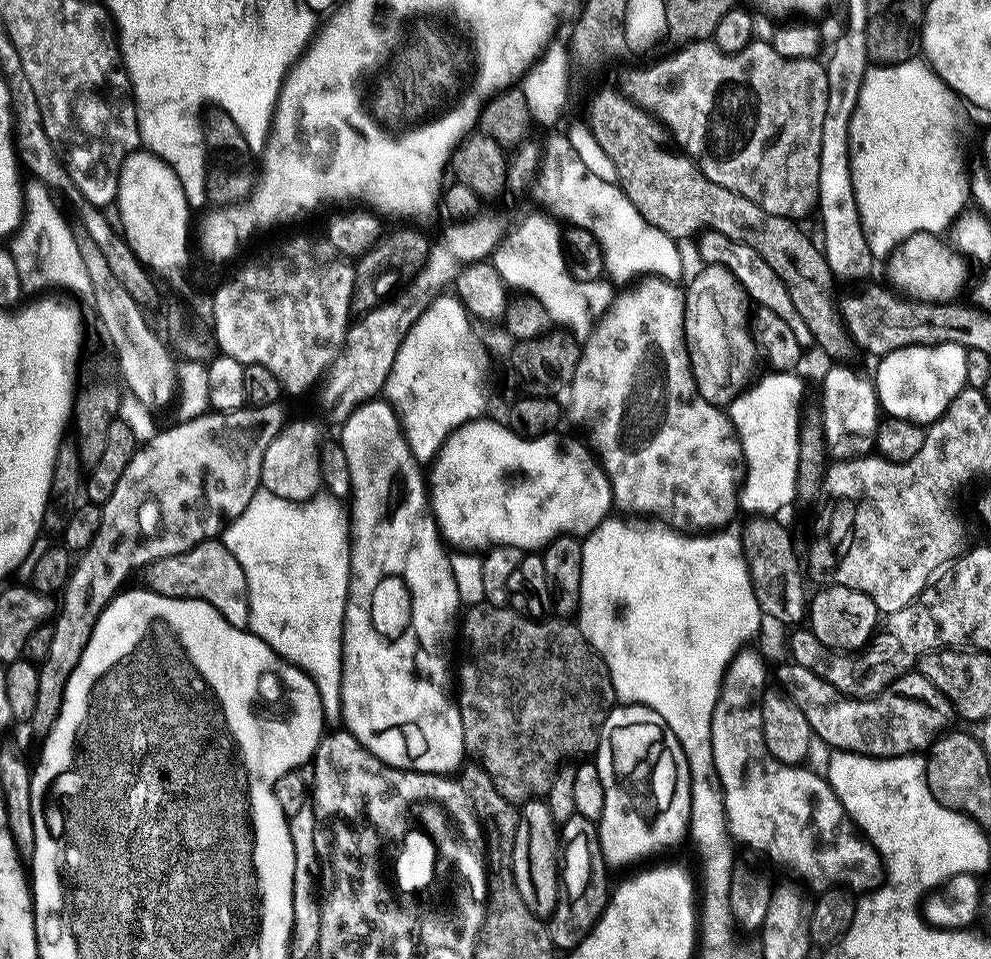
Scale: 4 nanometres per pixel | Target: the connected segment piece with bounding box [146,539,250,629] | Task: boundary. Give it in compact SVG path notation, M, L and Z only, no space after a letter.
M219 539L204 540L182 554L156 560L147 565L147 572L149 580L147 583L152 591L163 596L210 602L210 606L214 606L214 610L218 610L218 614L222 614L222 618L226 618L230 626L248 628L250 606L246 574L238 558L234 558L234 554L230 554L230 550L226 550L226 546Z

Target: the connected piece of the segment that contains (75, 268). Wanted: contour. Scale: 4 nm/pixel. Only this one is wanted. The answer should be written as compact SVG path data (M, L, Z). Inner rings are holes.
M32 178L25 183L24 219L10 240L20 287L32 292L40 292L43 288L65 288L68 292L91 293L90 274L86 274L86 266L82 266L82 250L78 250L78 242L72 233L73 225L61 205L56 205L52 199L53 193L42 181Z

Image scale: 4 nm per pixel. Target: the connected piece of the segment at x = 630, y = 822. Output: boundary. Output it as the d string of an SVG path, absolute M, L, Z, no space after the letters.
M617 703L609 710L600 727L600 743L594 753L596 776L604 791L604 801L600 804L600 828L598 824L598 843L605 861L609 865L628 864L639 856L648 856L659 848L667 846L671 840L685 835L690 824L690 770L686 754L674 738L674 730L654 710L644 704Z

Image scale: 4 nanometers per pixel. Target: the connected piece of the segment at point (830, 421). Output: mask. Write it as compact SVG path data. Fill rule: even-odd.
M836 362L824 376L824 385L820 388L820 416L818 423L824 428L824 446L833 452L836 460L850 460L857 456L869 455L876 446L876 431L882 419L880 401L876 398L876 385L871 379L859 376L847 363Z

